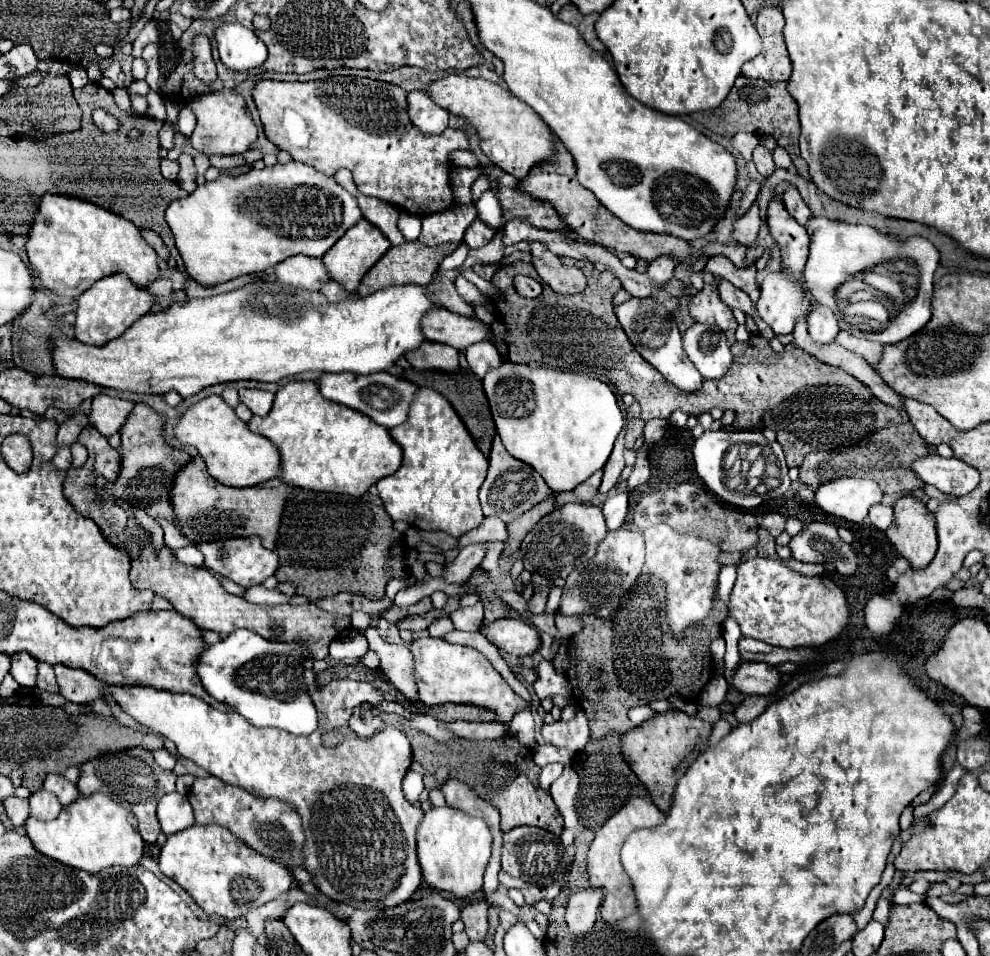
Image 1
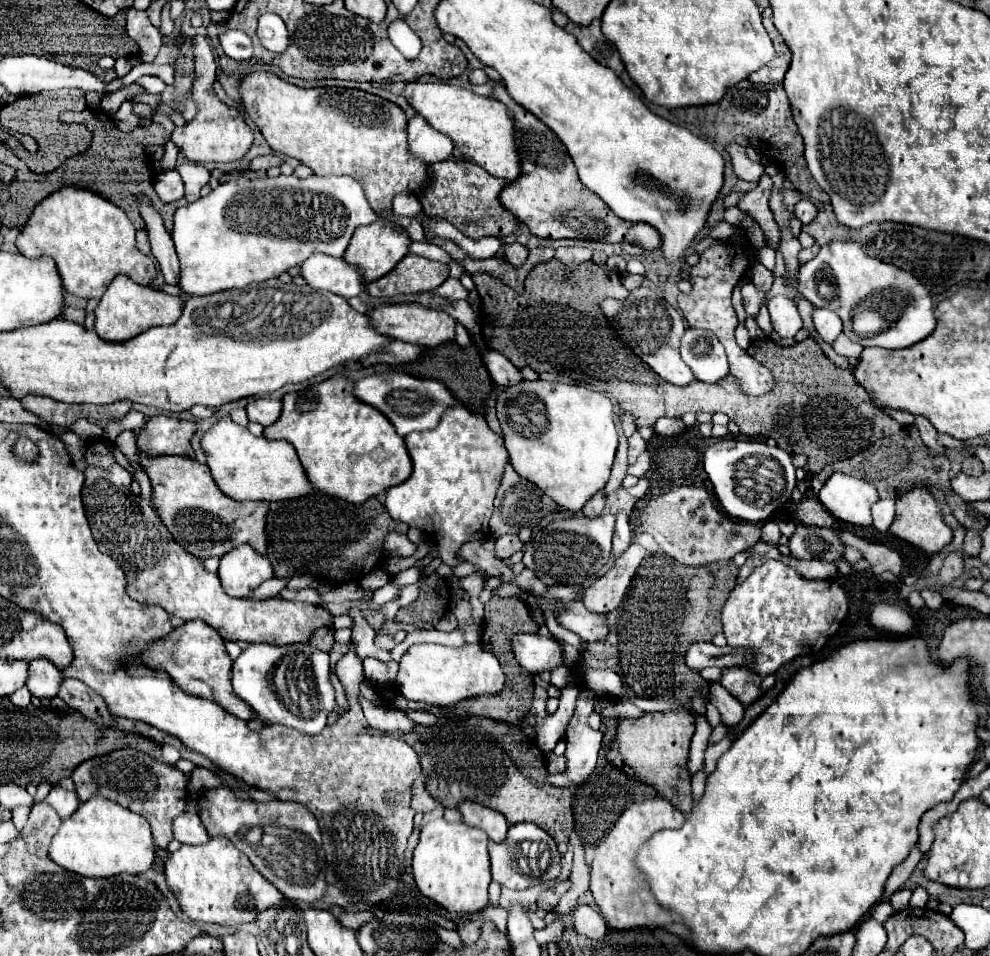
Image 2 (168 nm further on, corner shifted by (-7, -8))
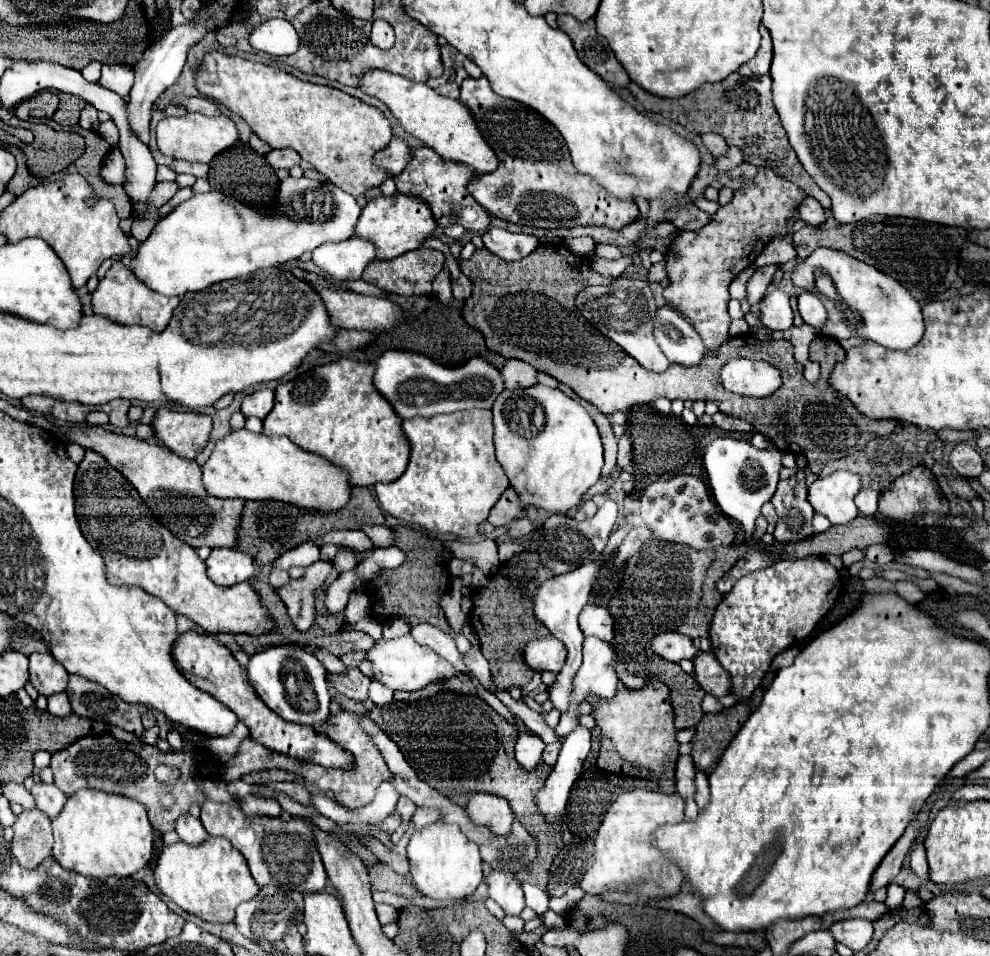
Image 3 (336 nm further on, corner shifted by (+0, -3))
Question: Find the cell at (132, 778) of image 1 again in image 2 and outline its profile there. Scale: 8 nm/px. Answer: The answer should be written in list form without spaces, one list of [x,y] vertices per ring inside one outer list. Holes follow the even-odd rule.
[[[119,749],[109,755],[93,757],[81,763],[73,771],[71,779],[75,781],[79,801],[89,801],[95,795],[111,799],[121,807],[143,815],[149,821],[155,847],[165,849],[173,841],[171,821],[183,811],[187,787],[187,775],[183,775],[179,769],[169,767],[163,761],[157,761],[155,757],[137,749]]]

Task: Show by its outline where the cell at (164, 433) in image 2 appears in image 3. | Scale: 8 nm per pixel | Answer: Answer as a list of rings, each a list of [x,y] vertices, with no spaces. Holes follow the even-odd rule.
[[[160,408],[152,422],[158,442],[174,450],[178,456],[196,458],[210,440],[212,418],[196,412],[172,412]]]

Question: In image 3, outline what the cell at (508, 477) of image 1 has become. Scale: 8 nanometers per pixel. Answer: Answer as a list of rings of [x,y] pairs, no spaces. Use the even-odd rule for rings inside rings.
[[[508,488],[490,510],[488,522],[494,524],[496,528],[502,528],[520,516],[522,516],[522,504],[518,500],[518,494],[514,492],[514,488]]]

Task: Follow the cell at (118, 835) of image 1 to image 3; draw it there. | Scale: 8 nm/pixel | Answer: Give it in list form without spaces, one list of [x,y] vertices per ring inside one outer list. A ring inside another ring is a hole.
[[[78,790],[72,794],[62,812],[52,820],[54,848],[52,856],[70,870],[88,878],[132,876],[152,858],[154,830],[150,826],[144,804],[138,800],[106,794],[102,790]]]

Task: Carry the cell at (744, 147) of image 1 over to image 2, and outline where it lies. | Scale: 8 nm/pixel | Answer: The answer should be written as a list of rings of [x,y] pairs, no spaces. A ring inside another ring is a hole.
[[[729,145],[727,147],[729,155],[731,155],[731,163],[733,163],[733,169],[735,169],[735,175],[739,179],[745,179],[745,181],[759,181],[759,177],[763,175],[763,165],[761,163],[755,163],[749,159],[745,147],[741,145]]]

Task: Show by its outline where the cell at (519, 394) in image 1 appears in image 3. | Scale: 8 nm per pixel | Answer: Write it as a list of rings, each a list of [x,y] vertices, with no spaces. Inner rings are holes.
[[[536,384],[520,390],[504,390],[494,402],[494,446],[496,460],[504,468],[510,486],[516,488],[520,504],[524,508],[538,508],[556,514],[566,514],[566,510],[578,508],[582,496],[598,482],[604,458],[602,440],[598,428],[584,406],[568,398],[562,390],[552,390],[548,386]]]

